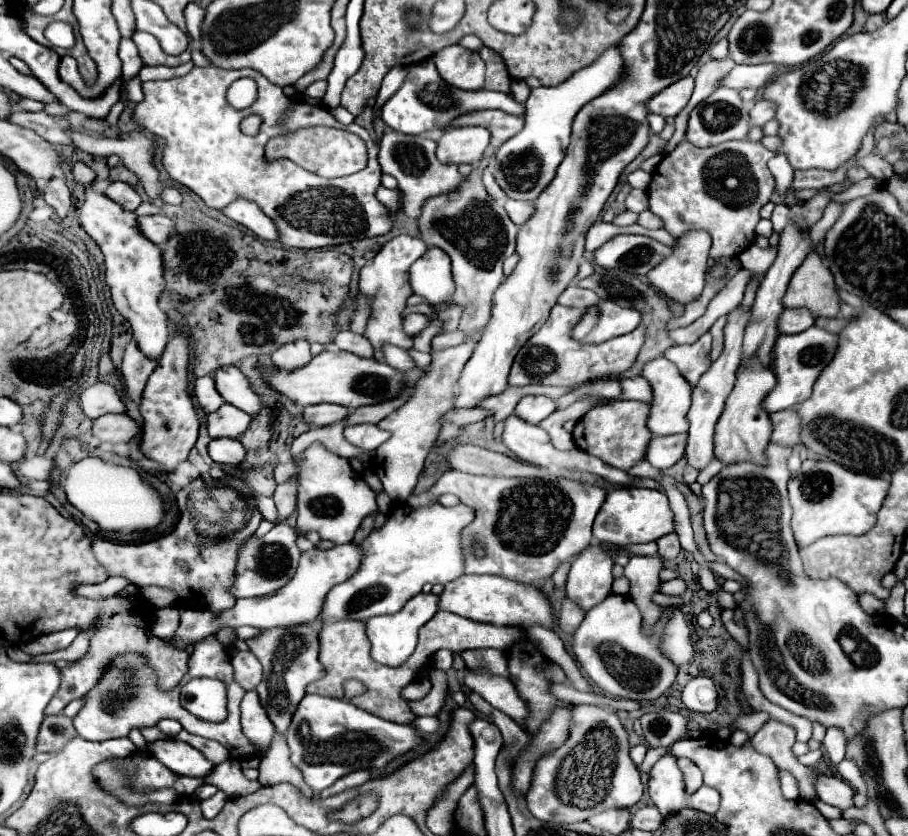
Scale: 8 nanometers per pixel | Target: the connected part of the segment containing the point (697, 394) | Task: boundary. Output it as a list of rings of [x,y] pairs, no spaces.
[[[731,311],[727,315],[727,325],[723,329],[725,333],[725,349],[721,353],[721,357],[711,363],[709,371],[705,371],[699,379],[699,383],[693,387],[693,405],[687,413],[687,421],[689,421],[689,431],[687,431],[687,447],[685,447],[685,459],[691,467],[695,467],[697,471],[703,471],[711,461],[713,461],[713,433],[715,433],[715,423],[723,411],[725,399],[729,397],[729,391],[735,385],[735,371],[739,365],[739,357],[741,357],[741,341],[743,341],[743,331],[745,331],[745,323],[749,321],[751,311]]]

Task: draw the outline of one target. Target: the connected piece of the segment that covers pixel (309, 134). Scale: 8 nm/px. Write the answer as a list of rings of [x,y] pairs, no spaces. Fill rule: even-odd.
[[[307,127],[307,129],[297,129],[291,133],[285,133],[285,135],[277,135],[277,137],[273,137],[273,151],[265,151],[265,155],[267,155],[267,159],[285,157],[321,177],[353,175],[367,167],[365,141],[355,133],[349,133],[343,129],[333,129],[333,127]]]

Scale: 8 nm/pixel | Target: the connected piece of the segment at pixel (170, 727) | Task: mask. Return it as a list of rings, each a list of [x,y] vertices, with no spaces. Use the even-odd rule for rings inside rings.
[[[161,719],[161,721],[157,723],[157,727],[159,727],[167,737],[175,737],[175,735],[183,729],[175,719],[173,719],[173,721],[171,721],[171,719]]]

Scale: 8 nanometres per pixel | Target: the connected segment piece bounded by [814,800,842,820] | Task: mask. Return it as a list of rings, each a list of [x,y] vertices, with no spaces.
[[[816,800],[814,804],[817,809],[819,809],[820,813],[828,820],[839,819],[842,817],[842,811],[836,807],[823,802],[821,803],[819,800]]]

